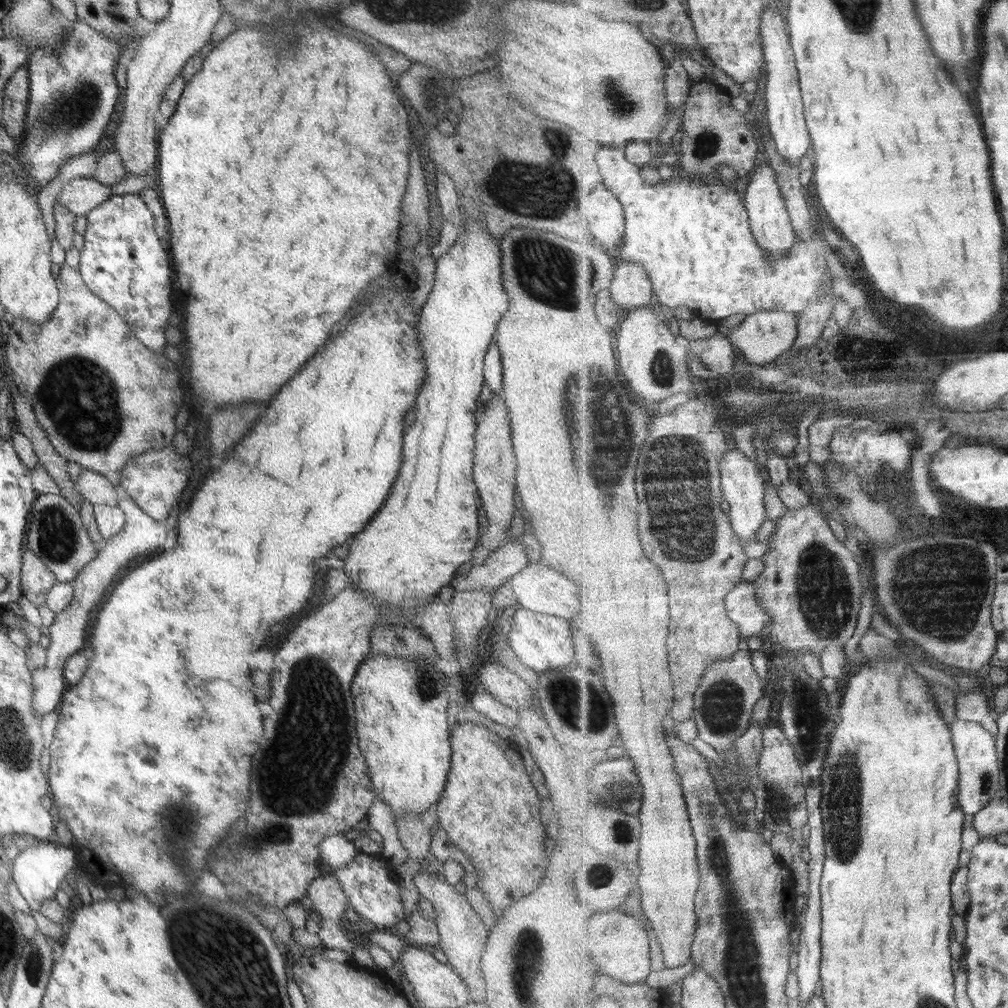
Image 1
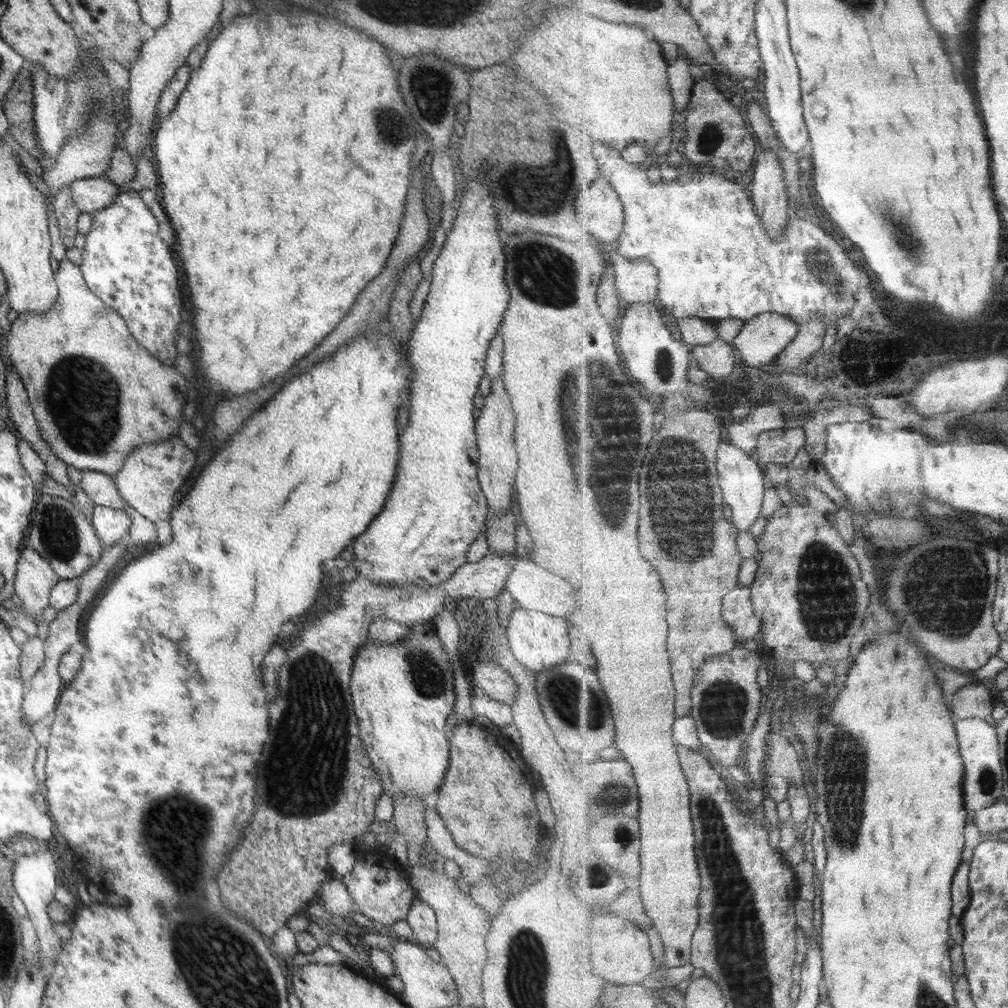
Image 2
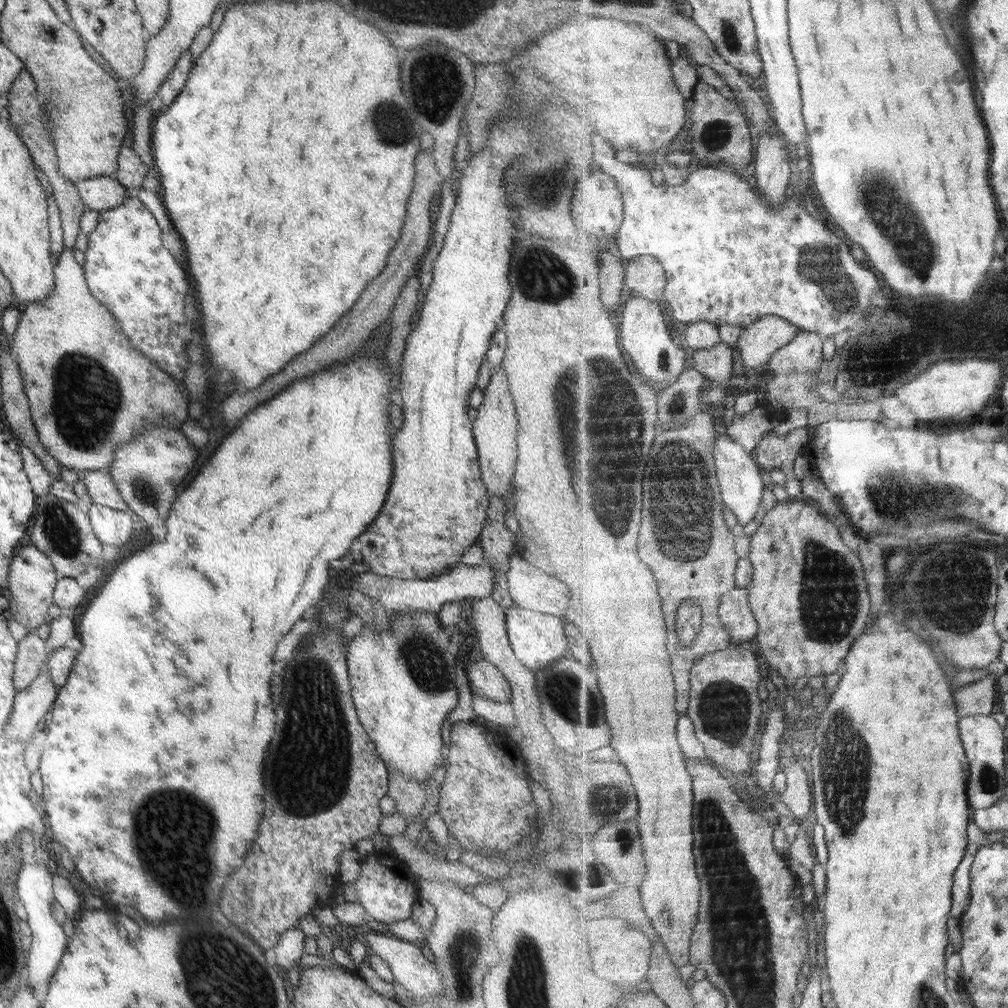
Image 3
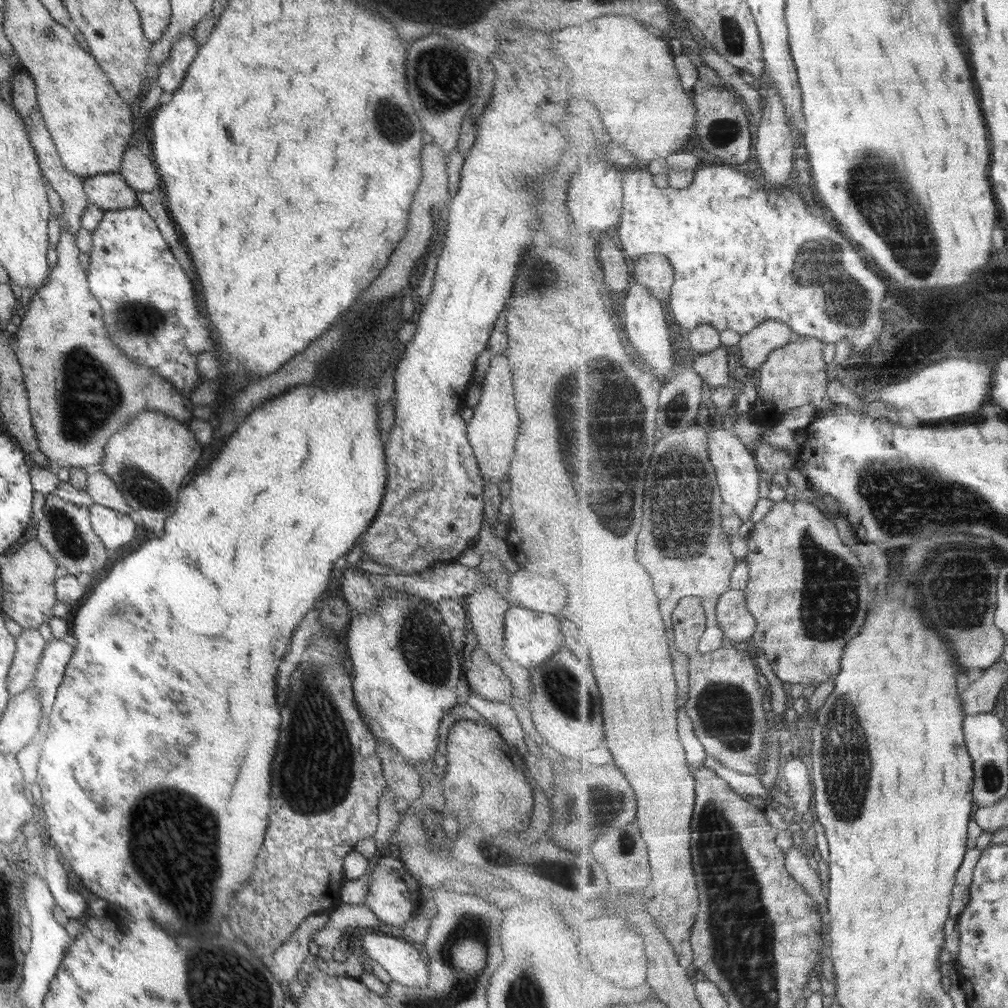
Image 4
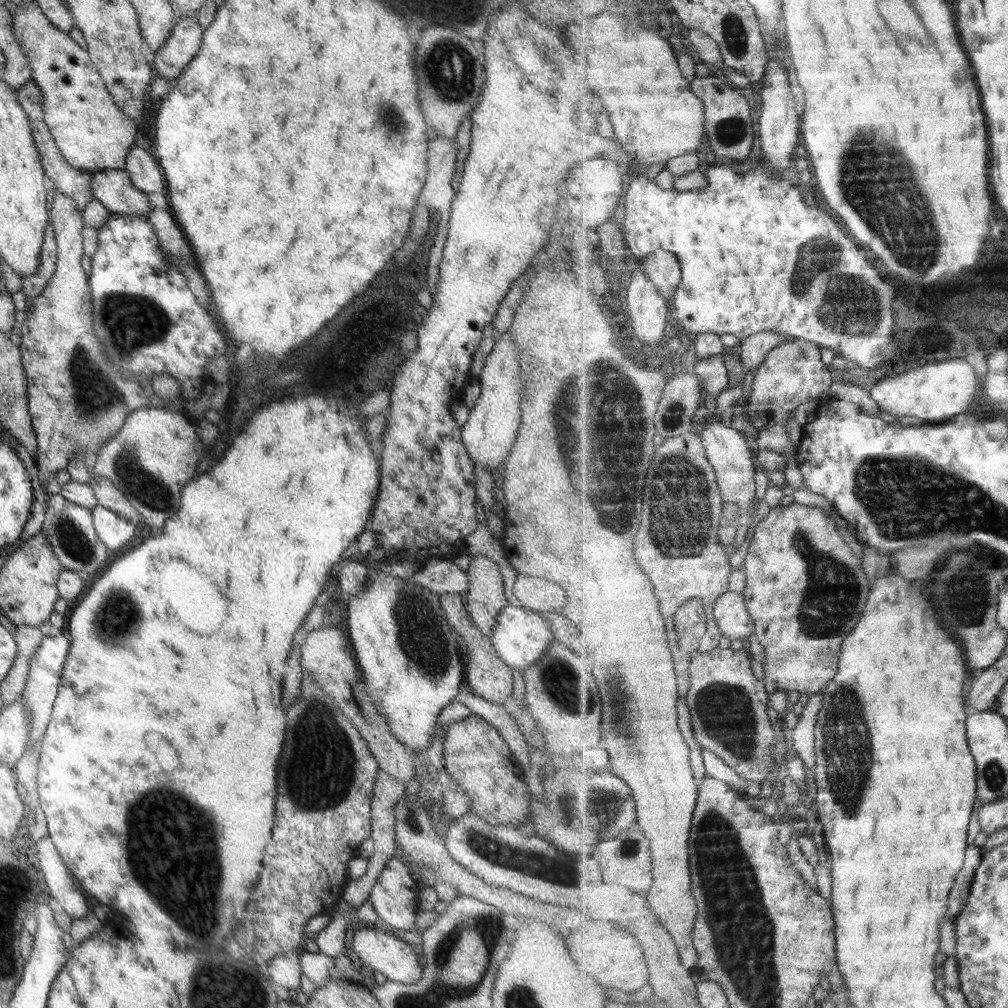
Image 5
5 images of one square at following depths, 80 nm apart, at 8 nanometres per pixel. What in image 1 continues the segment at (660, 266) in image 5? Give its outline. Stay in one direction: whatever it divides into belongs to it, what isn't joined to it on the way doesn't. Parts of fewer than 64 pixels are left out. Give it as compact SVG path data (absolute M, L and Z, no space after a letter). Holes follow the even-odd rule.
M618 255L610 291L613 300L623 308L624 314L634 308L650 306L651 296L655 293L648 270Z

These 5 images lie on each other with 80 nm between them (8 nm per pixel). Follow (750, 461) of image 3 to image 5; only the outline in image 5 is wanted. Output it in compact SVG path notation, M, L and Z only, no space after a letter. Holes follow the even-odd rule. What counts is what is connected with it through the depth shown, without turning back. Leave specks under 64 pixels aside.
M715 414L706 419L704 429L699 433L704 441L709 462L716 469L716 477L725 502L735 503L743 516L747 517L754 505L755 496L757 496L755 494L755 490L757 490L755 470L757 468L753 465L755 460L753 460L753 452L751 452L747 440L743 438L741 432L730 428L730 426L725 426L719 415Z

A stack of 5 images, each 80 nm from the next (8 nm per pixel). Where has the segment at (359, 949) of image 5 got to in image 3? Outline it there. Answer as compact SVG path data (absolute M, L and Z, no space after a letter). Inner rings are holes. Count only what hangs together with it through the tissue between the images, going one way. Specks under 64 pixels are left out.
M373 932L365 937L365 945L369 952L376 954L389 967L392 972L392 979L403 986L406 996L402 998L403 1003L412 1003L415 1001L424 1001L433 995L440 995L442 989L440 974L435 970L435 965L427 961L421 955L420 949L415 947L413 943L398 939L389 934L379 934Z

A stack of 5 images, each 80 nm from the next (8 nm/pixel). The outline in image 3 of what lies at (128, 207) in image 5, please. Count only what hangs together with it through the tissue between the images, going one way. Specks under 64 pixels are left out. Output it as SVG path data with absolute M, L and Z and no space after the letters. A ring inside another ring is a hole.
M102 176L80 180L76 183L76 189L86 206L85 209L98 213L117 208L117 205L121 204L130 193L115 178Z

